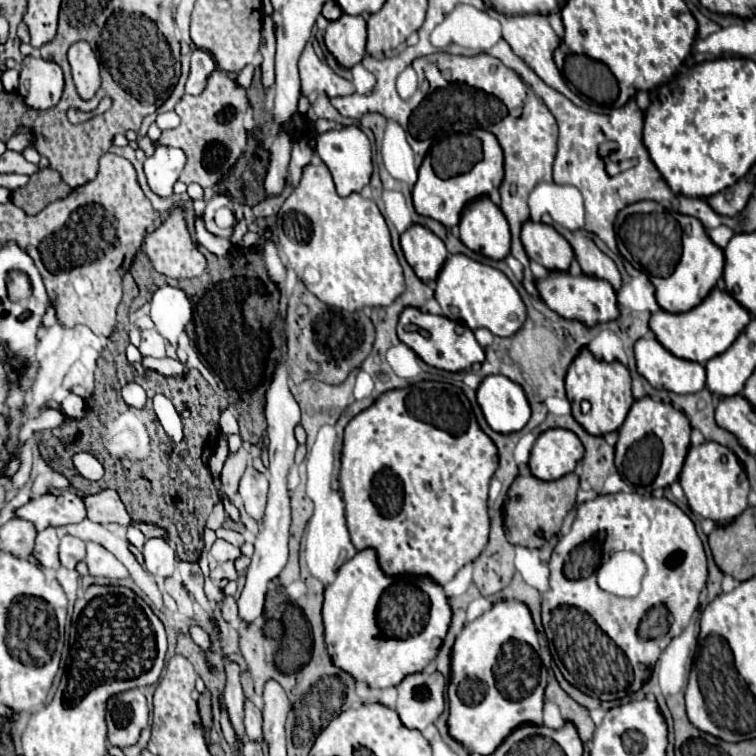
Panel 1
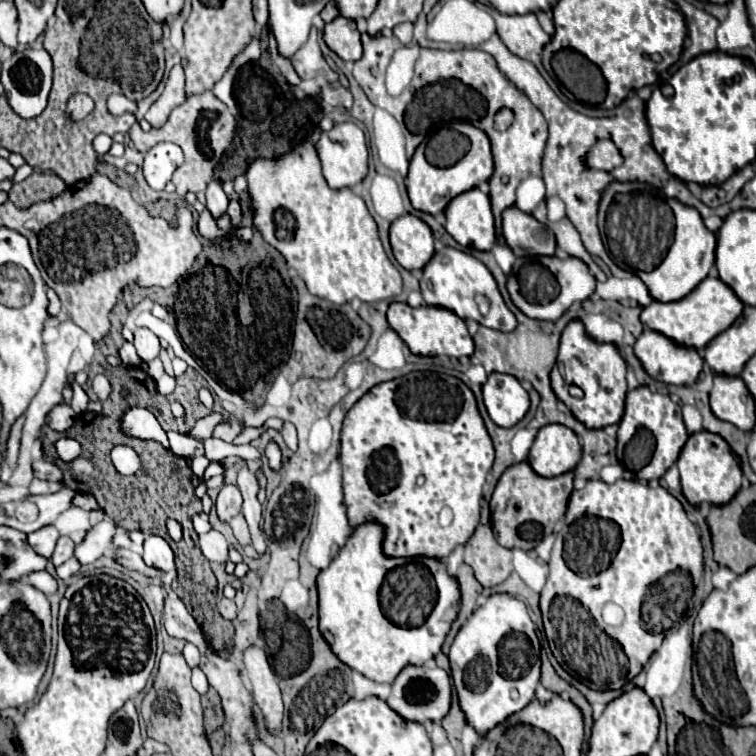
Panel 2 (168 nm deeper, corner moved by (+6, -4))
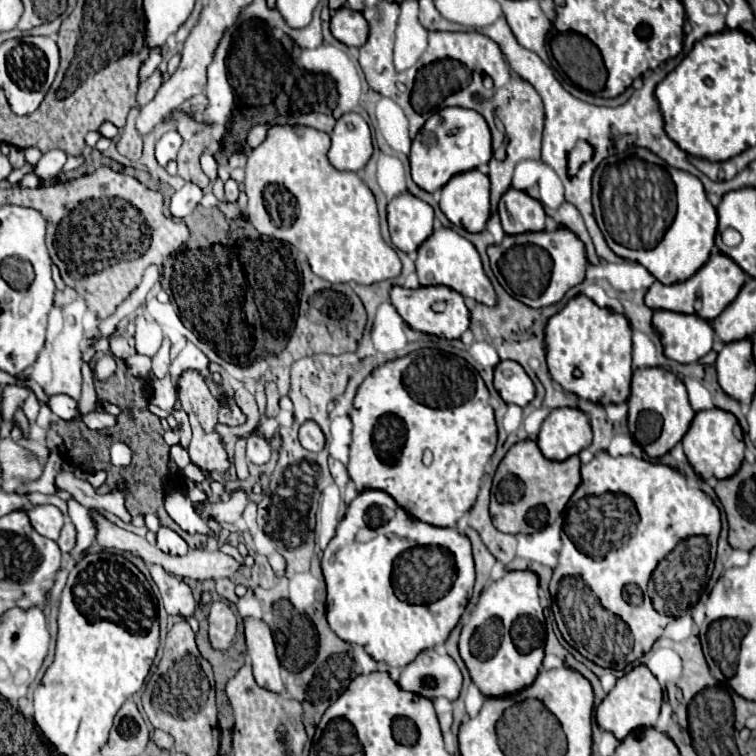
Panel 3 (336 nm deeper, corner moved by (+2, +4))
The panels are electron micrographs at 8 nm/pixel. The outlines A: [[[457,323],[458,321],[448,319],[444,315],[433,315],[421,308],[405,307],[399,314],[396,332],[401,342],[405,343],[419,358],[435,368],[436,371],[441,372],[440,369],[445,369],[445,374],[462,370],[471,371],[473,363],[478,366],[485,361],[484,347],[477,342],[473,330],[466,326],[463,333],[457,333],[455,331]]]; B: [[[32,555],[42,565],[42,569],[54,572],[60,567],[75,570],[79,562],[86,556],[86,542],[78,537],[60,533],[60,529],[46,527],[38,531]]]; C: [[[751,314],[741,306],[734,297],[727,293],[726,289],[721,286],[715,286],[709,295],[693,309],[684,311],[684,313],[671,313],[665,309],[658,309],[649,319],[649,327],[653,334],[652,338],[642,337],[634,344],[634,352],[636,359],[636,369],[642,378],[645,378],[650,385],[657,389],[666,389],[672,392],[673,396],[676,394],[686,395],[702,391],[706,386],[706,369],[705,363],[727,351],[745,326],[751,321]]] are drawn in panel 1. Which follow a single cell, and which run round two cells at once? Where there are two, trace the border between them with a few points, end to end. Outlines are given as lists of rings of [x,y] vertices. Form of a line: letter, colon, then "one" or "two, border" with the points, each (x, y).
A: one
B: two, border (61, 533), (57, 555), (62, 565)
C: two, border (653, 337), (672, 354), (694, 360), (703, 366)

